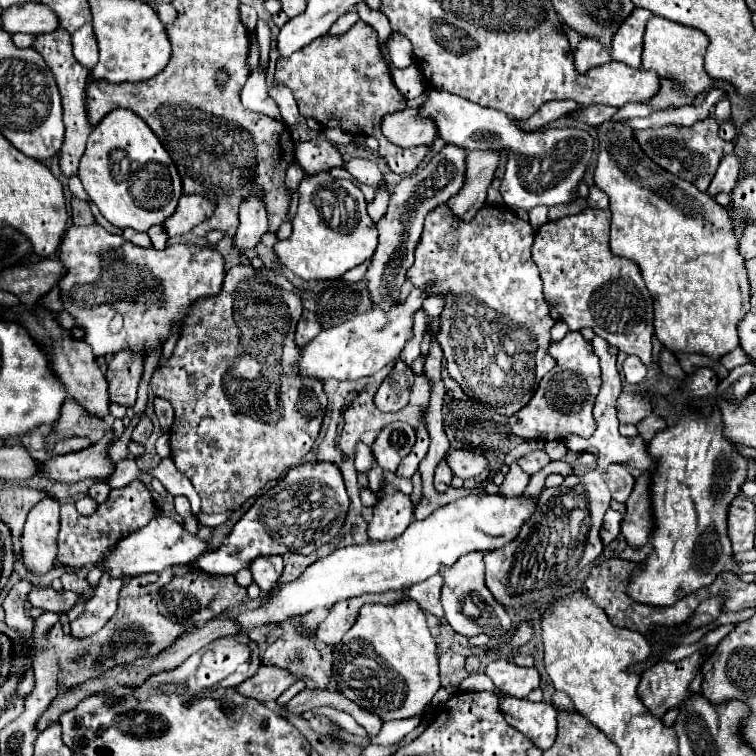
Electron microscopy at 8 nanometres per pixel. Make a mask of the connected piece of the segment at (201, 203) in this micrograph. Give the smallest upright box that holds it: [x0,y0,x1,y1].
[163,194,213,236]

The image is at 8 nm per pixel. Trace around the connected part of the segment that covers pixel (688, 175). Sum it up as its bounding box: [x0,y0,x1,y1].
[635,118,733,192]

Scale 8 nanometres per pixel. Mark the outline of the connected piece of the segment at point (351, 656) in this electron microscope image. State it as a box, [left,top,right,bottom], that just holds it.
[333,600,441,722]

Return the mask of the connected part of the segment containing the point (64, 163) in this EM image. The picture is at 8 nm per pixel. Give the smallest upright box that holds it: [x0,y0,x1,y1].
[33,30,91,178]

